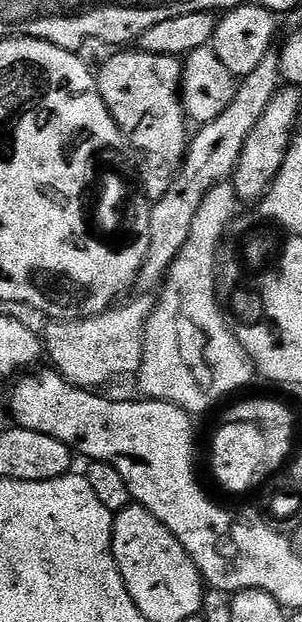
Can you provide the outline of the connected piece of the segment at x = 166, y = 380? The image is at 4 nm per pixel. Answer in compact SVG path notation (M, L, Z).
M230 183L217 185L206 196L188 231L188 241L171 263L157 294L157 304L146 321L142 365L136 374L141 396L167 401L191 415L212 408L221 397L244 388L256 373L250 356L234 334L223 302L218 302L220 246L228 226L235 220L234 205L238 204Z

